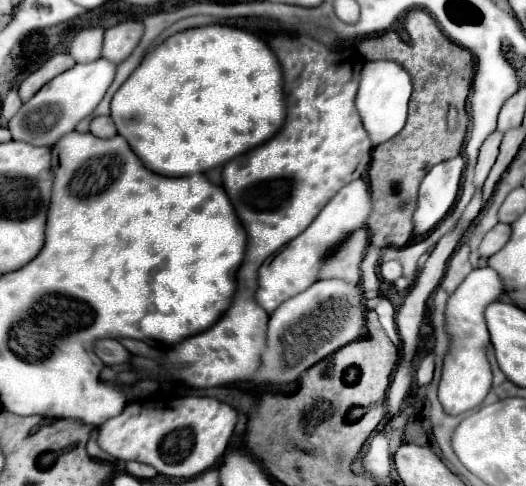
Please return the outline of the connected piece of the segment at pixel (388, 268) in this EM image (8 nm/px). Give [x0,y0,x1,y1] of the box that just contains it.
[380,260,402,284]

